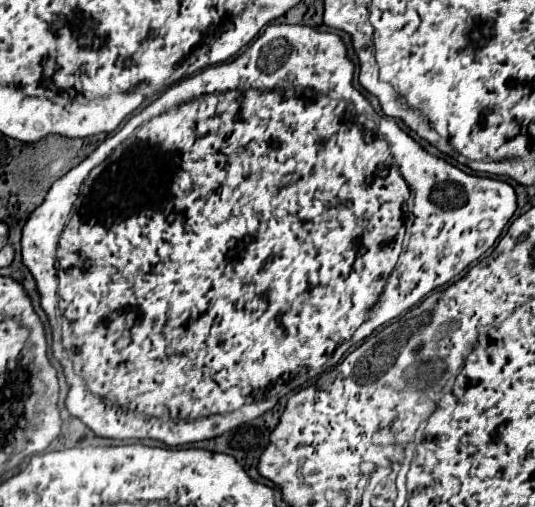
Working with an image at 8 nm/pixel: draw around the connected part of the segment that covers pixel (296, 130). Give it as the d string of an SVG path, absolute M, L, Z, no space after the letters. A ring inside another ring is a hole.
M270 25L254 43L248 45L244 53L240 53L232 61L224 61L220 65L208 67L188 79L182 79L170 89L166 89L158 99L154 99L148 107L136 113L116 135L100 143L98 149L90 157L86 157L78 167L74 167L64 177L54 181L46 193L44 203L30 213L26 225L22 227L22 263L28 267L28 271L32 273L36 281L36 289L40 293L40 307L46 311L52 331L54 331L56 309L60 307L62 345L70 361L74 363L74 373L76 373L76 375L66 377L70 389L68 389L68 397L64 405L70 411L70 415L78 417L98 437L108 437L108 439L146 439L148 437L148 439L162 441L170 447L176 447L176 445L188 445L202 439L218 437L230 431L232 427L242 425L244 421L256 419L258 415L272 409L280 397L306 387L312 379L316 379L322 373L324 365L326 369L335 367L347 348L358 345L366 337L370 337L380 325L388 323L390 319L414 307L432 289L442 287L448 281L452 281L472 261L476 261L482 253L486 253L494 245L494 241L500 237L504 225L510 221L510 217L516 211L514 189L506 181L500 181L494 177L468 175L456 167L452 169L448 161L426 153L392 119L382 119L380 123L378 123L378 117L370 119L374 109L370 101L352 87L352 75L354 75L354 65L346 57L346 47L336 33L320 33L319 30L306 27L306 25ZM410 191L414 195L412 213L416 219L410 231L408 249L400 257L400 267L396 267L390 279L390 285L386 285L388 271L394 269L398 255L402 251L402 241L404 241L406 221L408 221Z

